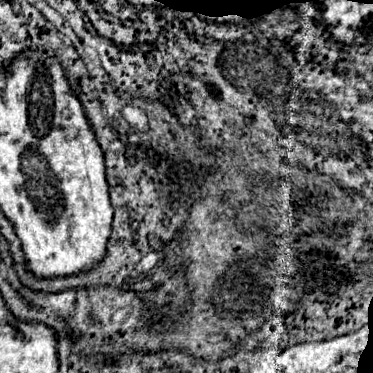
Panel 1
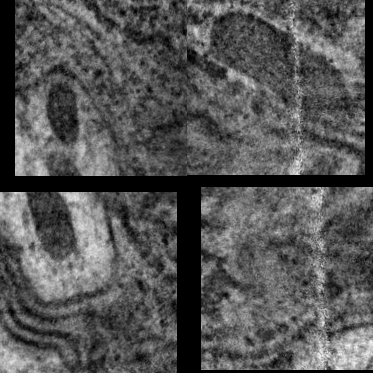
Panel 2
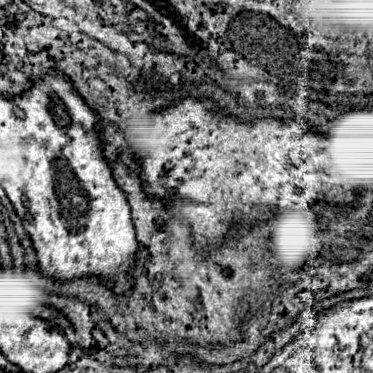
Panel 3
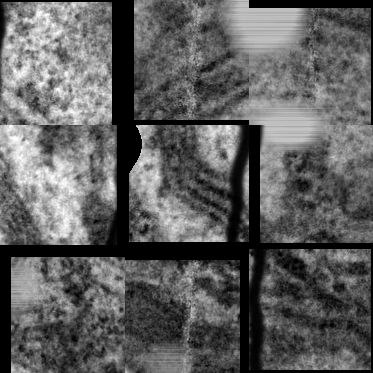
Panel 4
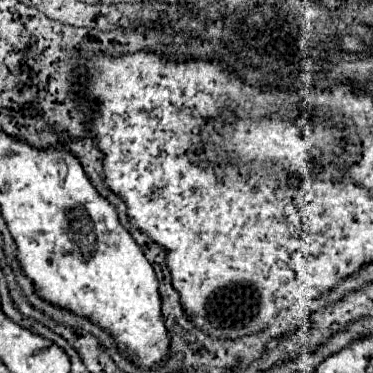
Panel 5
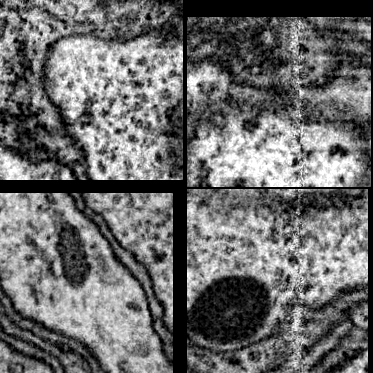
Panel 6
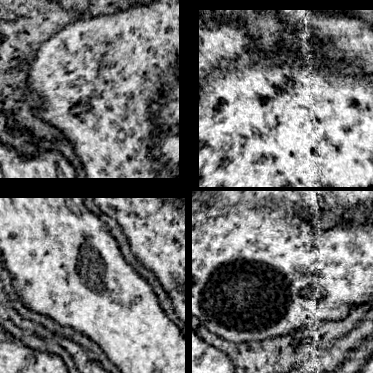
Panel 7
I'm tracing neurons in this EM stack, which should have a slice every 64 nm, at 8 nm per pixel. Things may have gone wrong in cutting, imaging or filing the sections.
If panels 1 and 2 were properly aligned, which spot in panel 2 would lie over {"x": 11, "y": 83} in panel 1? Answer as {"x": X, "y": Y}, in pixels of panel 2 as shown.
{"x": 30, "y": 82}

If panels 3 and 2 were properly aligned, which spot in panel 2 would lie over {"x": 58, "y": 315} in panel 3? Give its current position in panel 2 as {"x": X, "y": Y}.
{"x": 52, "y": 354}

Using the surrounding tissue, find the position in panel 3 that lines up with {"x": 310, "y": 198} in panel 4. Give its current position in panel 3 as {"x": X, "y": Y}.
{"x": 170, "y": 311}

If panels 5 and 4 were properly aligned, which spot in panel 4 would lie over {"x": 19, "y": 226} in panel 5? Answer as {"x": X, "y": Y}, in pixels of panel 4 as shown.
{"x": 44, "y": 235}

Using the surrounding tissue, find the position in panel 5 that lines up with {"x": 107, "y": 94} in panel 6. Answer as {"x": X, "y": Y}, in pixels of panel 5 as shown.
{"x": 115, "y": 97}

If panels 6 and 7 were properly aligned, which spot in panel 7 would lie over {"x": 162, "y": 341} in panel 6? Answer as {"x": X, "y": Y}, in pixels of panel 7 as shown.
{"x": 179, "y": 329}

